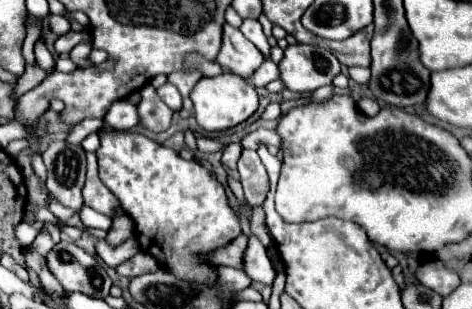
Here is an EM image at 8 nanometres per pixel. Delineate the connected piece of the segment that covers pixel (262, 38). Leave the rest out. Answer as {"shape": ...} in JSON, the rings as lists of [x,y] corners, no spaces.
{"shape":[[[244,19],[240,31],[262,51],[264,59],[270,59],[270,43],[268,43],[268,37],[264,35],[262,25],[260,25],[258,21],[254,21],[254,19]]]}

